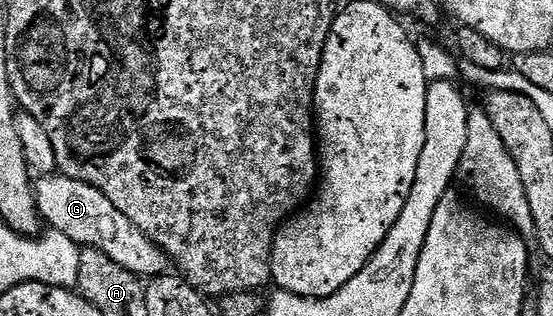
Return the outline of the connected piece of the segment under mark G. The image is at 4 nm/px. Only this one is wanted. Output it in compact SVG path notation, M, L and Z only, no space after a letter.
M54 174L40 177L36 181L35 191L41 219L52 231L67 234L67 238L71 238L71 242L81 248L103 250L107 258L119 262L119 266L131 270L139 277L156 278L170 271L169 255L141 233L139 226L135 226L127 214L115 210L115 206L111 206L108 198L95 190L95 186L73 180L64 174Z

